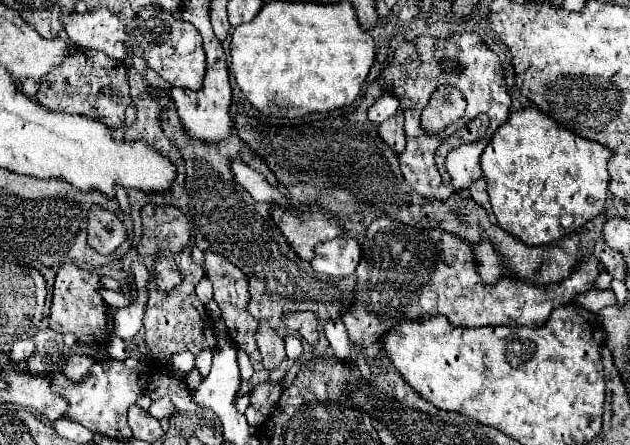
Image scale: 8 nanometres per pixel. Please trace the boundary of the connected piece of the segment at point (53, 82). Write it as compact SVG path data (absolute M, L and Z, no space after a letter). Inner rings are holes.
M75 48L75 54L71 54L71 58L67 58L59 70L53 70L39 84L37 102L49 110L81 114L91 120L99 120L113 130L125 120L125 106L131 102L129 92L127 70L123 62L111 60L99 50Z

